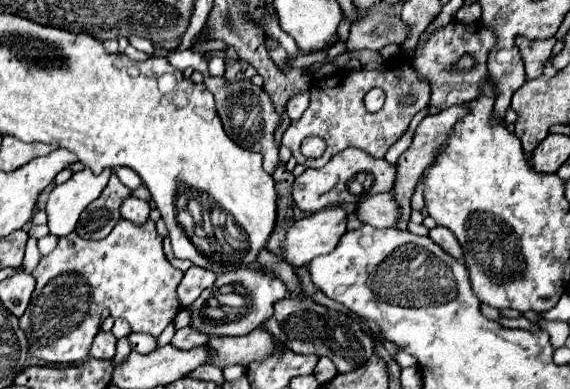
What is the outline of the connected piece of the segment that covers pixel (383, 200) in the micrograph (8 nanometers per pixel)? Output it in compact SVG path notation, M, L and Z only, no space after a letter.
M392 193L372 195L360 201L360 205L356 205L358 219L372 227L394 227L398 213L400 213L400 207Z

